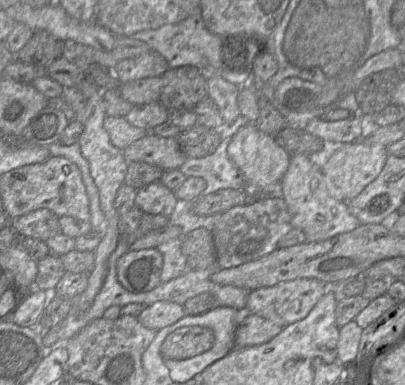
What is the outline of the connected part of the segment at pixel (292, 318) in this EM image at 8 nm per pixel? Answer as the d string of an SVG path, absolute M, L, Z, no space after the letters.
M295 279L271 287L253 290L247 298L247 308L282 327L304 319L326 292L326 285L316 279Z

